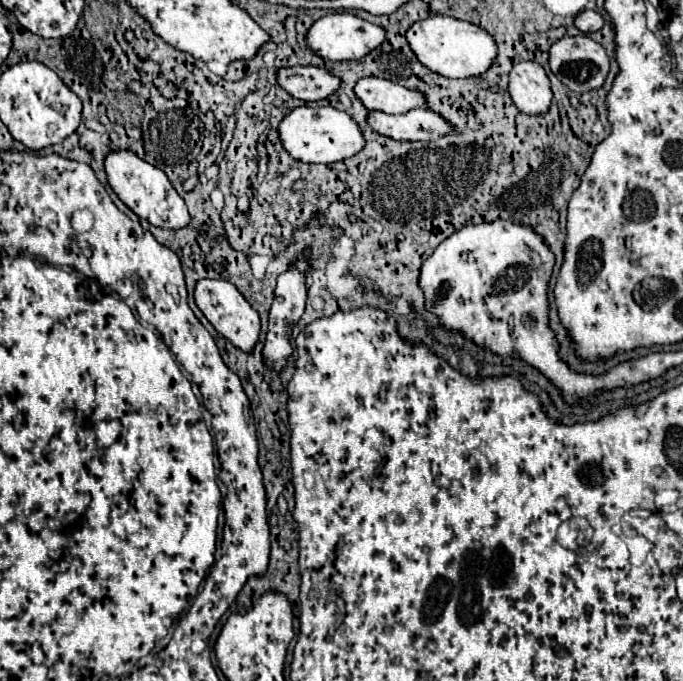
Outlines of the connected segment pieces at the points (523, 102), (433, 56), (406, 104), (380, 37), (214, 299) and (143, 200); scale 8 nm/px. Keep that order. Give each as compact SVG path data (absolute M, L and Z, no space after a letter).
M518 62L510 72L510 96L524 114L546 114L552 102L552 88L538 62Z
M430 16L422 22L416 22L408 32L406 40L416 54L416 58L446 78L470 78L484 74L498 56L498 48L494 46L494 38L476 24L456 20L450 16Z
M374 76L358 80L354 92L370 112L380 110L386 114L406 114L414 108L426 108L426 96L420 90L410 90Z
M350 12L326 14L318 22L314 22L306 34L308 48L328 60L358 60L358 58L366 56L370 50L378 48L384 40L386 40L386 30L382 26L362 20Z
M200 280L196 284L194 298L196 298L196 306L208 318L208 322L218 330L218 334L222 334L230 344L234 344L238 350L246 354L254 350L260 334L260 316L246 302L246 298L238 292L234 284L230 284L228 280Z
M128 150L108 154L104 166L106 166L106 174L112 190L138 218L148 220L152 226L170 228L170 230L180 230L190 224L190 214L184 200L178 196L178 192L174 190L174 186L170 184L168 176L162 170L140 160L134 152L128 152Z

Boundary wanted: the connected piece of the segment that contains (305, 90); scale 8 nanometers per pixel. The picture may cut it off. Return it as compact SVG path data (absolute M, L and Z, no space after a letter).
M292 66L278 72L278 84L294 98L318 102L330 98L340 86L338 76L320 66Z

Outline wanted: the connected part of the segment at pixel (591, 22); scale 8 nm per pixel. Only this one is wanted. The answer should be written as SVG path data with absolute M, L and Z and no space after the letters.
M584 10L584 12L580 12L580 14L576 16L574 24L576 24L576 28L578 28L580 32L588 34L588 32L598 32L598 30L602 30L604 18L602 18L602 14L598 14L596 10Z

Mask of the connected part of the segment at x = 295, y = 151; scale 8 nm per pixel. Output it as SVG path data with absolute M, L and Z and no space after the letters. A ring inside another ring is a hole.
M312 106L294 108L280 122L278 132L288 154L302 162L332 164L332 162L352 158L362 150L362 146L366 146L366 138L362 130L358 130L358 124L354 122L354 118L350 118L350 114L336 108L312 108Z

